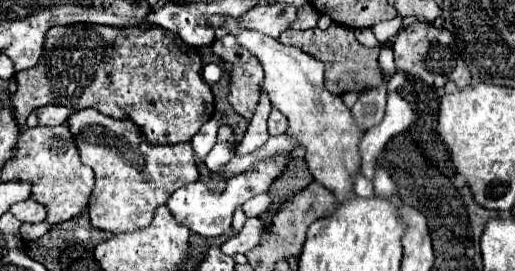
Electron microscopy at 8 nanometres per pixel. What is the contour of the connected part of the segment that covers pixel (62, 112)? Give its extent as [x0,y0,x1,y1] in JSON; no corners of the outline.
[35,105,73,125]

